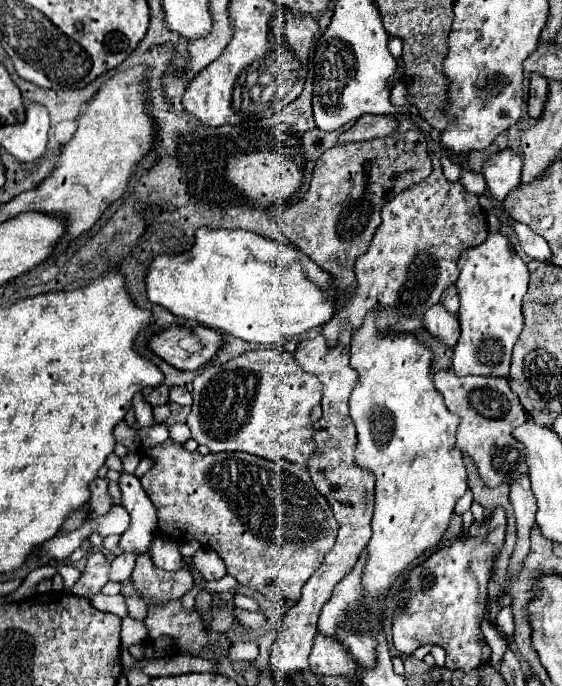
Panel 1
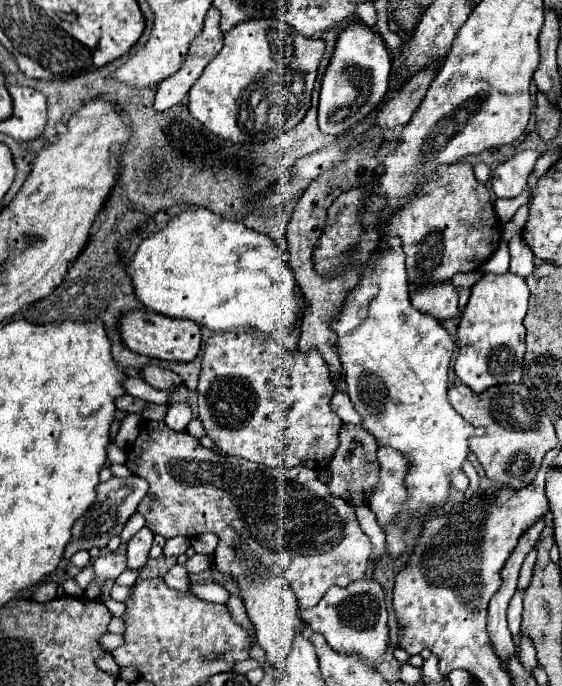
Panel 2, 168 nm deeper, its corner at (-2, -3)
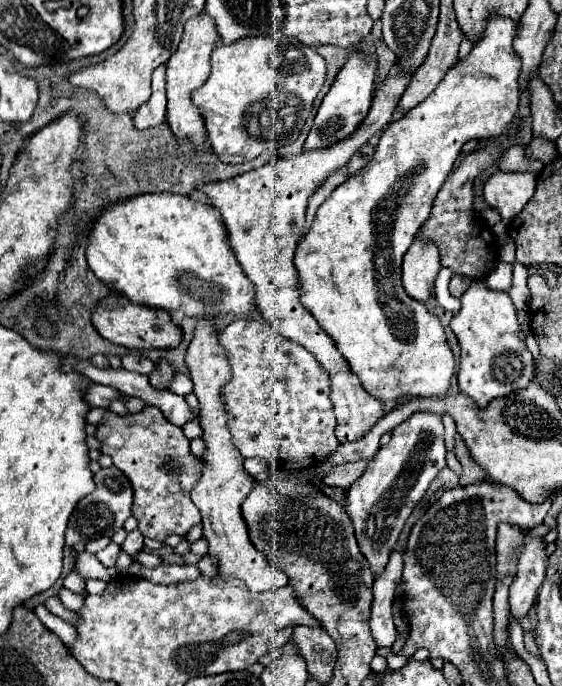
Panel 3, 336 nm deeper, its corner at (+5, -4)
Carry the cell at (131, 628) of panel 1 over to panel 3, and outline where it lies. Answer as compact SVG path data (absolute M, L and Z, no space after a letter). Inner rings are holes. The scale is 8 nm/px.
M71 572L67 578L65 578L65 588L69 588L71 592L75 592L75 594L79 594L79 596L87 596L87 588L85 588L85 580L79 576L79 574L75 574L75 572Z

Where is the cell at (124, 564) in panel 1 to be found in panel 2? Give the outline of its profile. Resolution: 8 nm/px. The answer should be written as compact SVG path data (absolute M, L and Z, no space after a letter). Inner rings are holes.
M142 527L130 541L128 541L128 569L142 569L148 561L148 553L152 547L154 533L148 531L148 527Z

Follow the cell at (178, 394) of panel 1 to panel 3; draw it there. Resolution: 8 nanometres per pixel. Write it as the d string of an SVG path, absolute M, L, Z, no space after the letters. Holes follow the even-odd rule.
M129 354L129 356L123 356L121 360L123 360L123 368L125 368L125 370L137 372L137 374L149 376L149 374L155 370L155 364L153 364L149 358L141 356L141 354L135 354L135 356Z

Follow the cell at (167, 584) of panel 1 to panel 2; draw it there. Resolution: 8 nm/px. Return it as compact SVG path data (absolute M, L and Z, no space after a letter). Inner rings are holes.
M196 553L196 555L192 555L192 557L188 559L186 569L188 569L188 573L202 573L202 571L210 569L212 561L214 561L214 557L212 557L212 555L206 555L206 553Z

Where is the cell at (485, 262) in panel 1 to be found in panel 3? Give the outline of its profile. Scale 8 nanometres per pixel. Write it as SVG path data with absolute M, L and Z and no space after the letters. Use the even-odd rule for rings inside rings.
M473 280L461 296L461 310L451 320L451 330L461 348L459 390L473 398L479 408L485 408L497 396L509 396L525 388L533 378L533 356L525 346L525 336L515 314L509 292L489 288L485 280Z

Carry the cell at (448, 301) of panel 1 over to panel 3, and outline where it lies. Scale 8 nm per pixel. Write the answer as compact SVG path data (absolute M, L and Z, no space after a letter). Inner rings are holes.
M453 274L453 278L451 278L451 282L449 282L449 292L451 292L451 296L455 296L455 298L459 298L469 286L471 286L471 282L473 280L469 280L467 276L461 276L461 274Z

